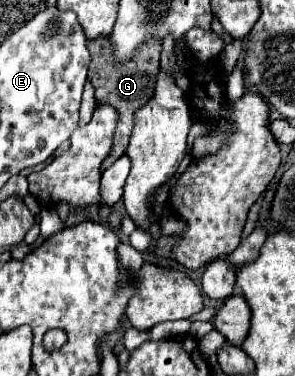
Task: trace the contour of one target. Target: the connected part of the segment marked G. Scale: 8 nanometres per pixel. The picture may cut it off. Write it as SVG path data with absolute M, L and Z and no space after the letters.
M96 37L88 41L88 49L92 55L92 63L88 69L88 79L94 87L94 95L96 101L102 103L106 101L106 105L112 105L118 111L118 127L114 133L114 145L110 151L110 157L106 157L102 171L108 169L116 159L122 157L122 153L126 151L132 127L134 127L134 113L136 109L140 109L154 93L154 85L156 85L156 71L158 71L158 61L160 61L160 51L162 51L162 41L144 41L134 57L130 61L124 63L116 63L114 61L114 53L112 53L112 45L110 45L110 37Z

